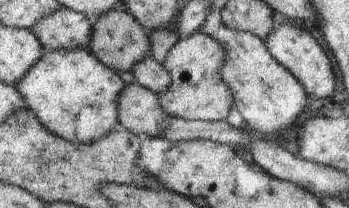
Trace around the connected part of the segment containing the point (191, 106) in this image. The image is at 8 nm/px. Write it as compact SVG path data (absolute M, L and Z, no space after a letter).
M192 33L176 41L170 50L164 68L170 73L170 86L158 94L165 113L185 121L224 121L233 104L232 93L220 78L219 66L223 63L222 47L202 33Z

